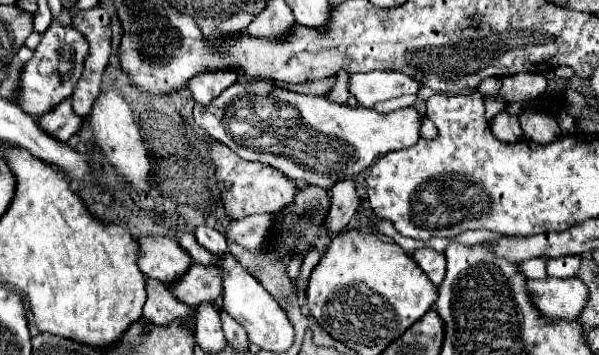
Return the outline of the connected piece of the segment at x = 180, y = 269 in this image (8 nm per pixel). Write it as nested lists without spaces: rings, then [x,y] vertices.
[[[142,236],[138,238],[138,246],[138,268],[148,278],[156,278],[162,284],[174,282],[192,266],[192,260],[184,254],[184,250],[180,250],[174,238]]]

